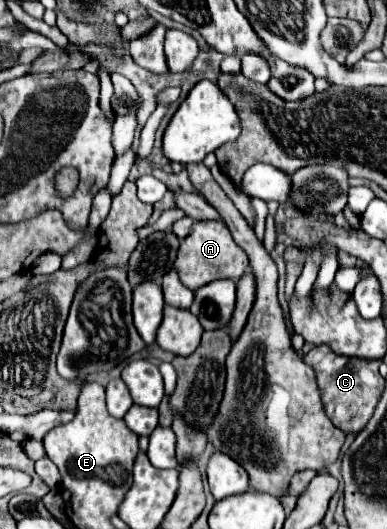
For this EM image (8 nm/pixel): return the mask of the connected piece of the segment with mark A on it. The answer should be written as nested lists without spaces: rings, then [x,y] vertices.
[[[202,220],[192,224],[192,232],[180,242],[178,258],[174,262],[178,276],[184,286],[190,290],[198,290],[200,286],[218,280],[218,278],[232,278],[238,280],[248,268],[246,252],[232,240],[230,230],[222,220]]]

